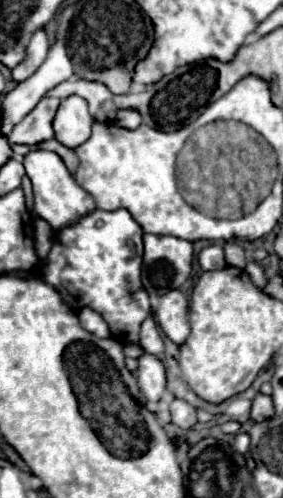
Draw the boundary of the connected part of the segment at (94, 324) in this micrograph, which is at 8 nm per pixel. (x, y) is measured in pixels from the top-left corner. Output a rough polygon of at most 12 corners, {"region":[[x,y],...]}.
{"region":[[90,308],[78,312],[80,324],[98,338],[110,338],[104,318]]}

